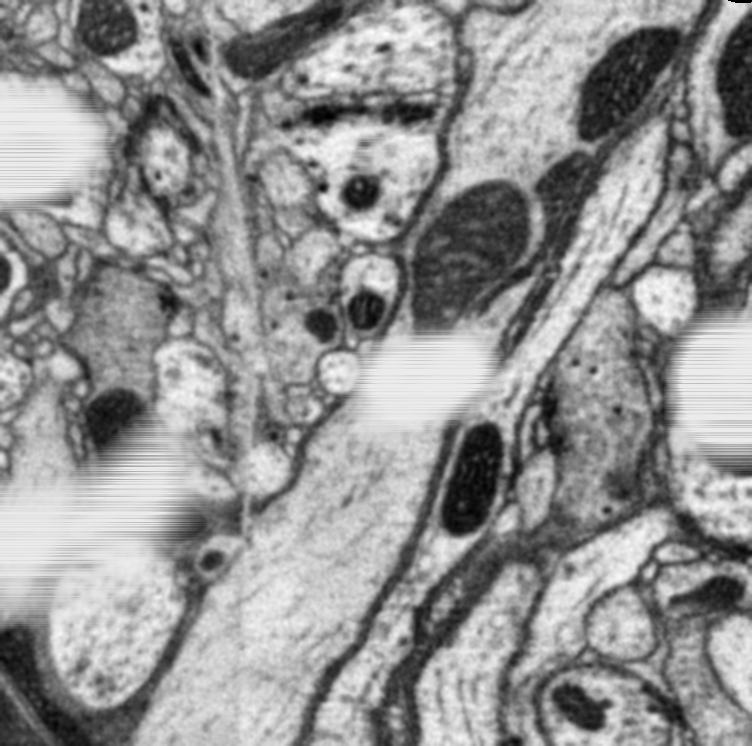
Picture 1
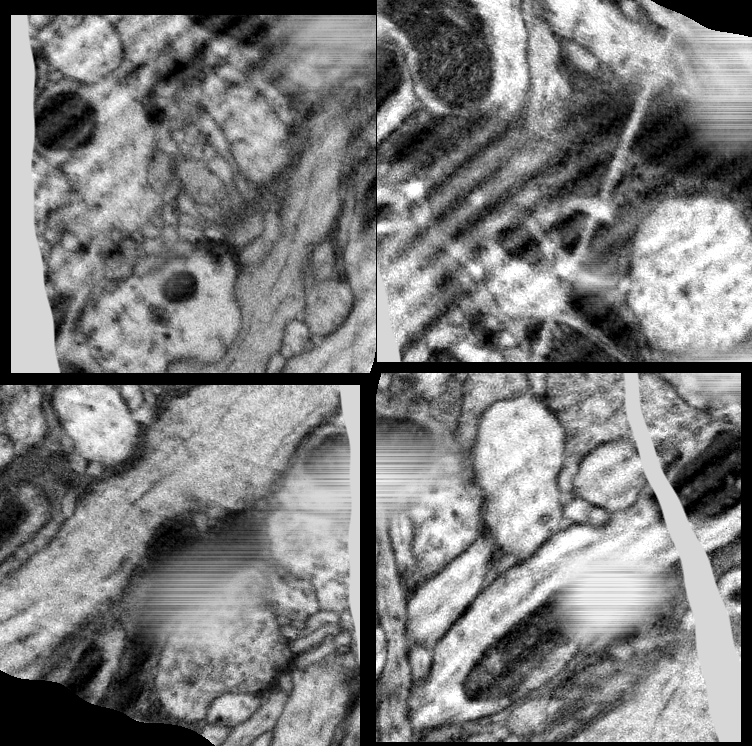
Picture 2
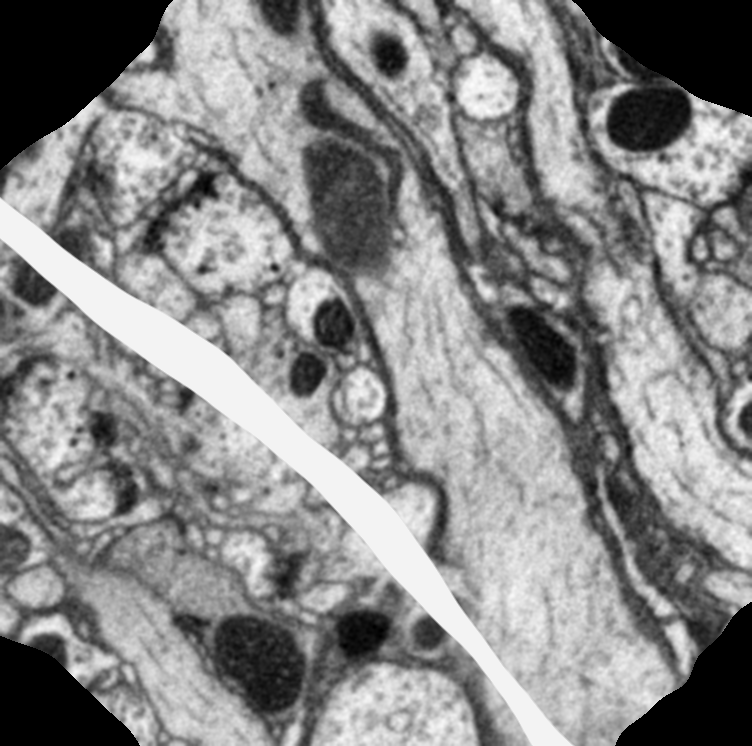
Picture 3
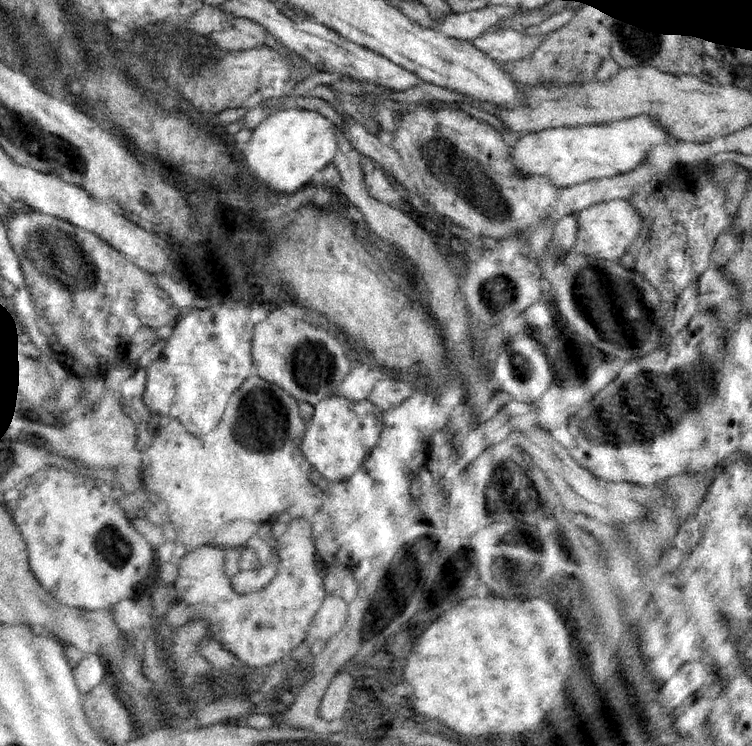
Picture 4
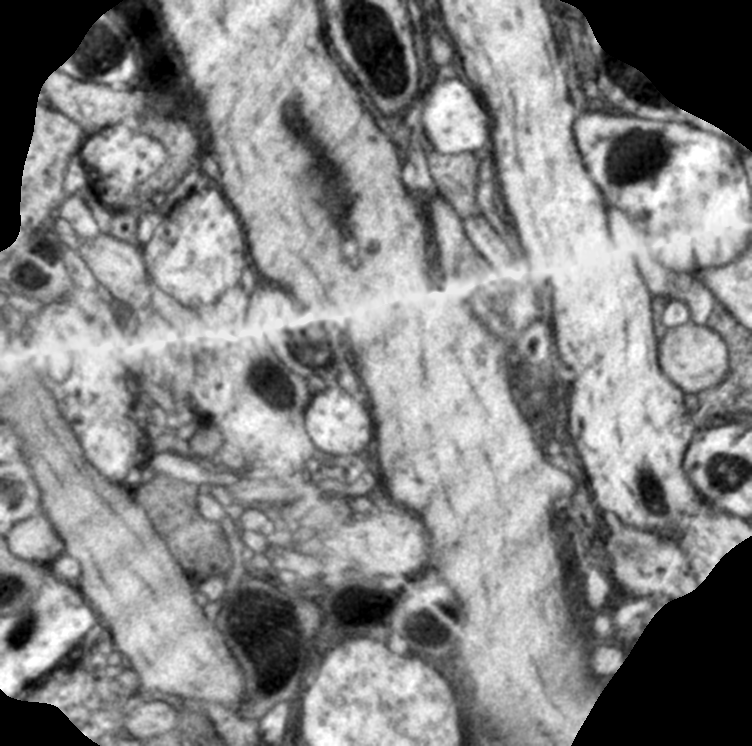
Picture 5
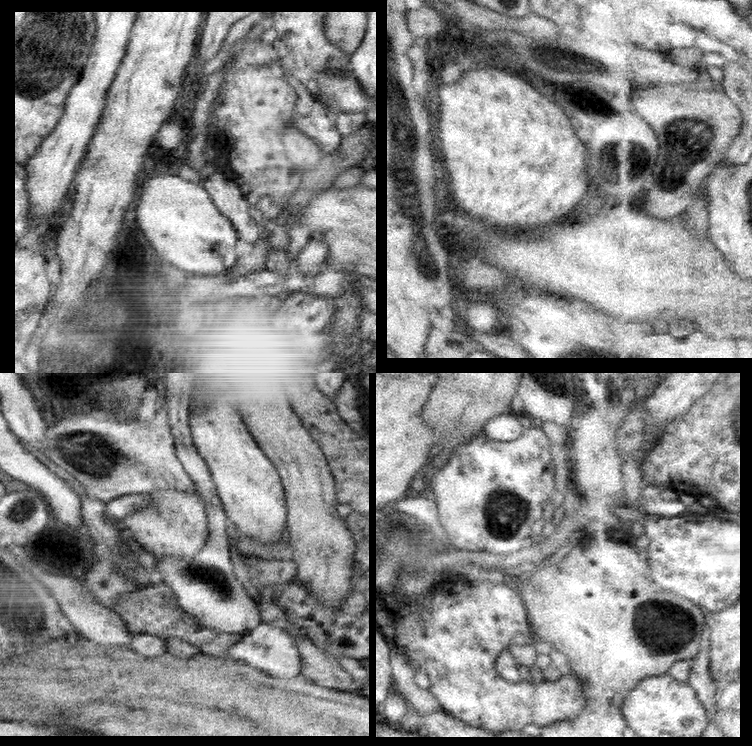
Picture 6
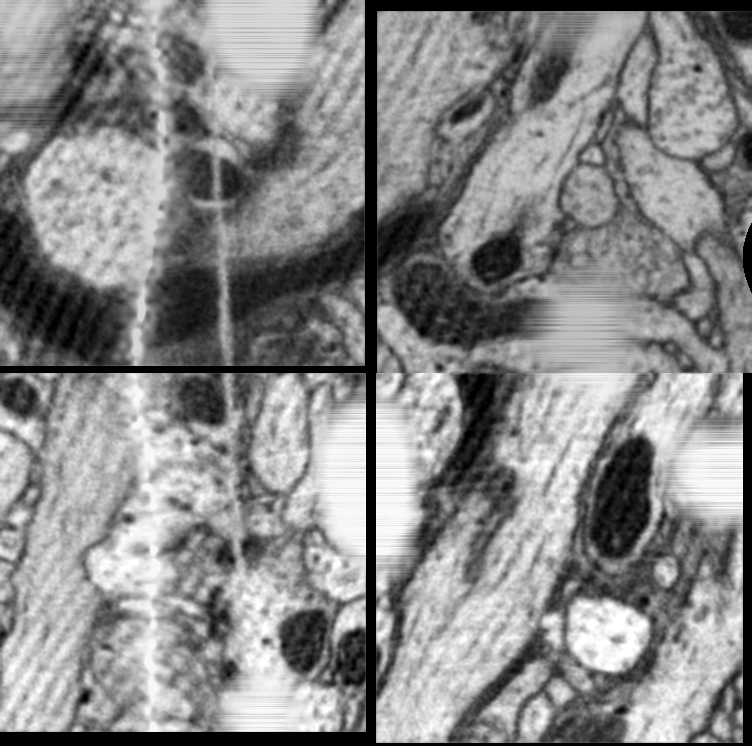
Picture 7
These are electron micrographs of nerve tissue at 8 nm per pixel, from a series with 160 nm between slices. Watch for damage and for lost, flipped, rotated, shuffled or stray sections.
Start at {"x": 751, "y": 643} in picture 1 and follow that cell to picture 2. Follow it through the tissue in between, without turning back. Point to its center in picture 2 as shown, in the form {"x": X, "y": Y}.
{"x": 516, "y": 452}

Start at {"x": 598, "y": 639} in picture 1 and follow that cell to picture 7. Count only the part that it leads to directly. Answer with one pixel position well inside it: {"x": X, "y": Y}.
{"x": 591, "y": 197}

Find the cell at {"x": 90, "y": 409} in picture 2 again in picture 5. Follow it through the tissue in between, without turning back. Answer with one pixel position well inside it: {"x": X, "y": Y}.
{"x": 454, "y": 119}

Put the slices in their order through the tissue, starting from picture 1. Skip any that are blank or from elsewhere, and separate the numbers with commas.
1, 3, 5, 7, 2, 4, 6

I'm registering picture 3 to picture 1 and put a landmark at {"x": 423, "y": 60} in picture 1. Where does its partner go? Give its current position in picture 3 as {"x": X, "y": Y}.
{"x": 166, "y": 146}

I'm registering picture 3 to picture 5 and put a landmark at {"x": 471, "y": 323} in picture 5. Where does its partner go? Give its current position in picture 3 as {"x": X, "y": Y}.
{"x": 475, "y": 304}

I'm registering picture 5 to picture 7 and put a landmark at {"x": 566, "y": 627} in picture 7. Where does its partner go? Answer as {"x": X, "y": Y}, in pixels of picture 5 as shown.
{"x": 413, "y": 148}

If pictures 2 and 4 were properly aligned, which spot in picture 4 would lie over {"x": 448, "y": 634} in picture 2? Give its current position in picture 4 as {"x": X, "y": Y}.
{"x": 462, "y": 96}

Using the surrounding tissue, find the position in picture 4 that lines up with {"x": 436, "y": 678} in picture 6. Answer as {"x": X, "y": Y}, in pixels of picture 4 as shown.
{"x": 243, "y": 652}

